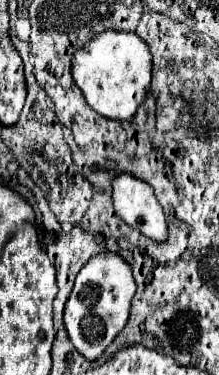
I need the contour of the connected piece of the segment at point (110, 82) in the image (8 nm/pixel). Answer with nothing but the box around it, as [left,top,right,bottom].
[72,31,152,119]

